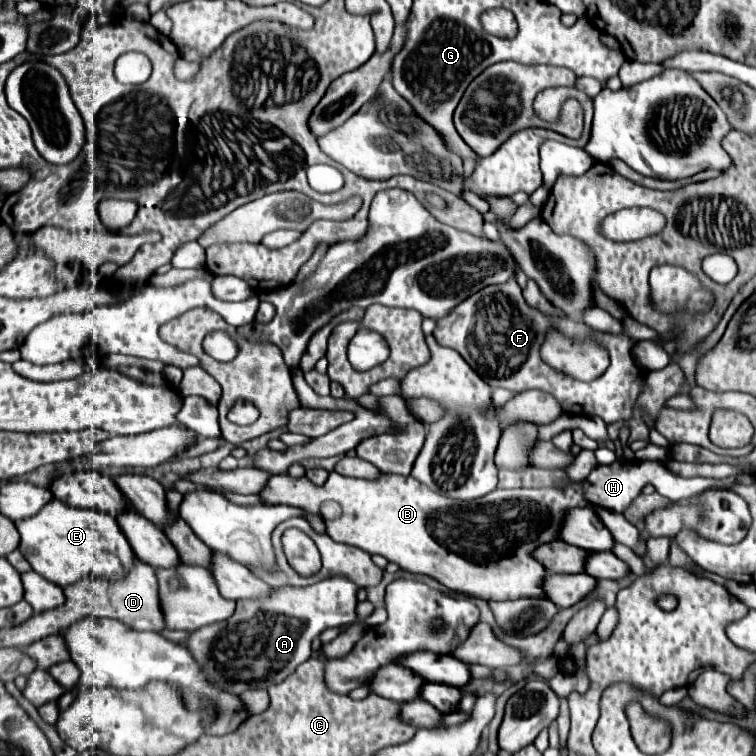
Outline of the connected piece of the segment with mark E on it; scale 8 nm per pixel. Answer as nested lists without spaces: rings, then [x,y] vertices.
[[[52,500],[40,514],[16,522],[20,532],[20,552],[30,562],[34,572],[46,580],[66,588],[86,576],[98,576],[102,580],[120,580],[130,574],[136,562],[136,554],[130,548],[116,518],[104,512],[82,510]]]

